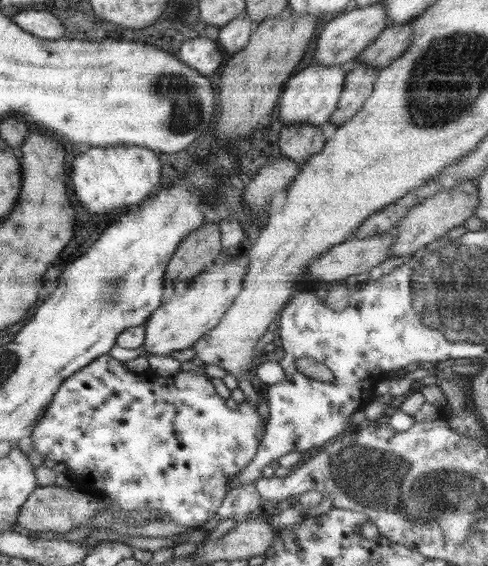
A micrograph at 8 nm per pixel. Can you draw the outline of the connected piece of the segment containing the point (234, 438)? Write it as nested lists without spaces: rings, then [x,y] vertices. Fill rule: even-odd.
[[[109,354],[99,356],[91,361],[87,367],[64,379],[59,389],[54,393],[51,403],[46,408],[46,413],[37,421],[30,436],[34,444],[34,452],[41,457],[50,459],[50,461],[58,461],[58,464],[66,463],[66,467],[70,474],[72,473],[71,477],[74,480],[81,480],[82,477],[86,477],[92,481],[94,489],[96,489],[95,494],[106,499],[109,504],[108,509],[111,508],[111,513],[115,513],[116,518],[119,515],[126,518],[131,515],[131,512],[138,512],[139,510],[151,510],[157,512],[162,520],[172,521],[178,525],[185,525],[189,528],[203,525],[216,515],[225,495],[230,490],[228,489],[230,481],[254,459],[266,431],[266,427],[255,409],[256,407],[244,401],[239,405],[237,411],[232,411],[226,406],[226,401],[219,397],[215,391],[212,379],[202,370],[195,368],[190,372],[180,370],[175,375],[168,375],[168,377],[161,377],[156,374],[152,375],[152,379],[149,379],[144,373],[138,373],[135,367],[124,368],[122,362],[112,358]]]

